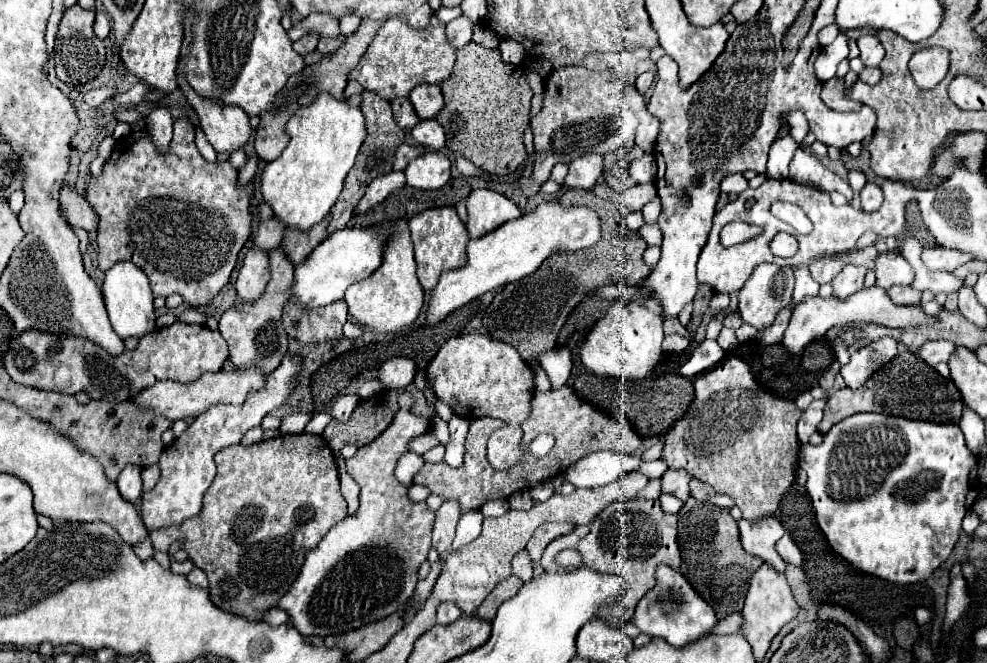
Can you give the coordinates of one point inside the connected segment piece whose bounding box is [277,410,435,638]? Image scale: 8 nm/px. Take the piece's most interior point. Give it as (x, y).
(374, 556)

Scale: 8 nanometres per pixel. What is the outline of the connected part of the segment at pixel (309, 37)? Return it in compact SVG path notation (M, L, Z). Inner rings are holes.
M309 32L309 34L305 34L303 38L299 38L297 42L293 42L293 48L295 48L301 56L305 56L307 52L313 52L313 50L315 50L317 40L319 40L319 36L313 34L313 32Z

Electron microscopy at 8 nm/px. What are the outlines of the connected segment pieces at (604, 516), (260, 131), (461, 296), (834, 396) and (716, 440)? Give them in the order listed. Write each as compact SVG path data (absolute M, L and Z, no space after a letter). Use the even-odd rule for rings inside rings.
M619 500L607 506L599 518L595 518L587 526L577 526L571 534L559 536L553 540L541 558L541 566L547 572L557 572L561 566L555 562L561 550L577 550L581 554L581 562L587 568L593 568L603 574L617 574L627 582L627 600L619 600L613 610L607 610L605 618L613 626L623 626L635 610L639 596L643 596L655 584L655 566L667 564L671 568L679 568L679 546L675 542L675 514L663 514L659 508L659 500Z
M363 18L359 28L345 36L345 42L341 44L341 48L333 54L325 54L321 58L321 62L317 64L311 64L311 66L305 66L299 74L291 76L287 80L287 84L283 86L281 92L277 92L273 104L269 106L269 110L265 110L259 118L259 128L255 130L255 152L257 156L263 160L263 162L273 162L279 158L279 154L283 152L283 148L287 146L287 134L285 134L285 124L289 122L289 118L295 114L295 110L311 104L319 92L329 92L331 96L343 100L343 90L347 86L347 80L349 80L349 72L357 66L357 62L361 60L363 52L367 50L367 46L373 42L375 34L379 32L379 28L383 26L381 20L371 20L371 18Z
M557 200L543 202L531 214L511 220L505 226L499 226L497 230L493 230L477 240L469 240L467 262L455 270L443 272L437 286L433 288L425 324L435 326L447 314L469 304L471 300L479 298L481 294L533 274L539 268L539 264L547 256L551 256L551 252L555 252L555 250L573 252L573 250L581 250L581 248L591 248L599 242L599 238L601 238L599 216L593 210L583 208L583 206L565 208Z
M903 350L891 362L887 362L879 372L871 374L869 384L857 388L855 392L849 386L841 390L833 390L817 432L827 434L827 430L833 424L857 412L879 412L889 416L903 416L915 420L919 418L919 420L933 420L933 422L959 422L961 410L963 410L963 400L959 390L953 386L953 382L935 374L935 370L927 366L921 358L917 358L913 352Z
M729 356L729 358L721 360L721 364L717 364L715 368L711 368L711 370L707 370L707 372L703 372L703 374L697 376L697 380L695 380L695 398L693 398L693 402L691 402L687 414L685 414L681 420L677 420L677 422L663 434L665 446L663 446L663 452L661 452L661 460L663 460L669 468L673 468L673 470L687 470L687 472L689 472L691 476L695 476L697 480L701 480L701 482L713 486L715 492L731 496L731 498L735 500L735 504L743 510L743 518L755 520L755 518L773 514L773 512L777 510L777 506L779 506L781 496L785 494L785 490L787 490L787 488L793 484L793 480L795 480L795 472L793 472L793 460L795 460L795 454L797 454L797 430L795 430L795 426L797 426L799 414L801 414L801 410L799 410L791 400L781 400L781 398L775 398L775 396L771 396L769 392L765 392L765 390L757 384L757 380L755 380L755 376L753 376L749 364L745 364L743 360L739 360L739 358L735 358L735 356Z

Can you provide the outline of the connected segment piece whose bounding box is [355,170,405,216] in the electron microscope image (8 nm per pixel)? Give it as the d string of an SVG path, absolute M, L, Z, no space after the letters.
M395 172L393 174L385 174L383 178L375 178L369 186L365 196L361 198L355 214L357 216L365 216L373 206L377 206L381 200L385 200L395 188L405 186L405 174L403 172Z

